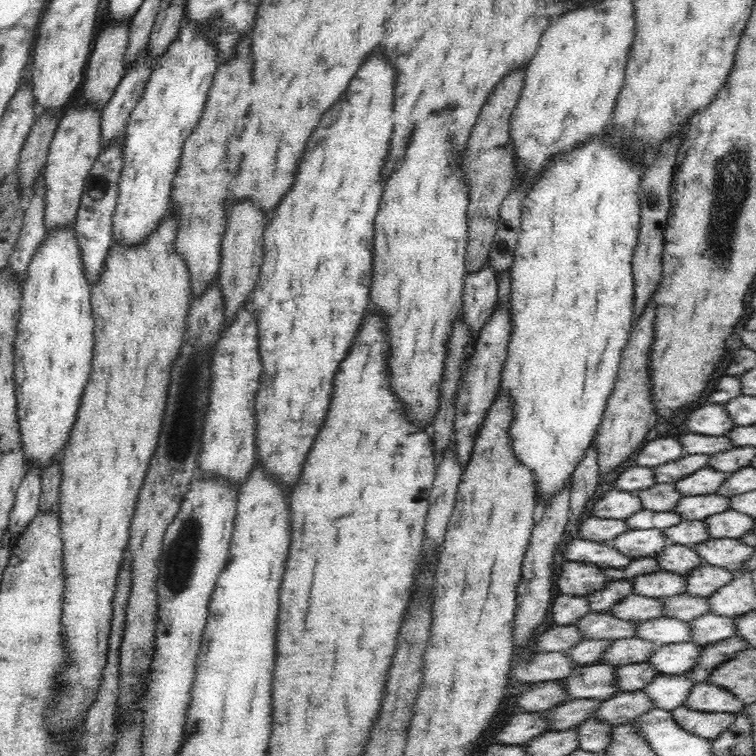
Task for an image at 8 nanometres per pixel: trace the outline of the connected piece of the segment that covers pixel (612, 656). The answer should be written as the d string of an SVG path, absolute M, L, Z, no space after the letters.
M636 637L612 640L612 646L604 652L602 660L615 667L638 664L638 662L648 663L656 646L656 643Z

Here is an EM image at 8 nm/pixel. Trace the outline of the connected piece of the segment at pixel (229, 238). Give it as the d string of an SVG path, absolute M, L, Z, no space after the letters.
M238 202L234 207L230 207L228 211L228 220L225 233L221 242L221 264L218 270L219 289L223 296L223 319L227 324L236 320L236 314L238 310L252 299L252 294L256 288L258 282L258 274L260 272L260 266L263 262L263 232L267 225L266 217L262 213L262 209L258 210L252 202Z

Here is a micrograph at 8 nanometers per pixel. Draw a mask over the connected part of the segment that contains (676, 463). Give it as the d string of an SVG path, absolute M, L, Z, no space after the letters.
M687 454L680 460L672 460L668 464L652 467L654 469L654 479L658 483L674 483L682 480L700 468L708 467L710 455L707 454Z

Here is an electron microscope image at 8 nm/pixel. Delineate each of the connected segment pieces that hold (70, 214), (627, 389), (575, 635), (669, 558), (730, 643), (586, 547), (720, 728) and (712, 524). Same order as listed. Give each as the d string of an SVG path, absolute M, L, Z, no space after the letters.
M84 105L68 108L58 123L55 136L50 144L44 173L46 187L45 232L50 232L54 228L72 226L77 221L84 184L90 168L102 152L100 120L102 120L102 111L98 113L98 111L94 111L94 107Z
M652 300L646 304L644 314L632 324L626 347L622 351L618 368L618 376L614 390L607 400L608 404L602 416L595 436L598 453L599 479L608 482L610 476L618 474L626 462L631 462L638 450L642 448L646 434L654 420L655 406L650 392L649 356L654 338L654 319L656 318L656 304Z
M552 625L541 634L532 638L534 652L561 652L582 642L585 638L580 635L577 626Z
M668 544L662 553L654 558L663 571L684 576L704 564L694 547L682 544Z
M736 635L728 640L722 640L722 642L714 642L714 644L706 644L702 647L702 652L700 652L700 658L698 658L698 664L682 674L696 683L704 682L708 680L708 676L722 664L726 662L728 658L731 658L736 654L736 652L746 650L748 648L748 643Z
M582 538L566 541L566 549L562 548L564 559L571 562L594 564L600 568L626 568L631 558L621 554L609 543L599 543Z
M686 705L670 710L670 713L682 729L709 741L726 732L737 715L732 712L700 712Z
M732 508L704 518L706 529L712 538L742 538L746 532L754 528L754 519L751 516Z

